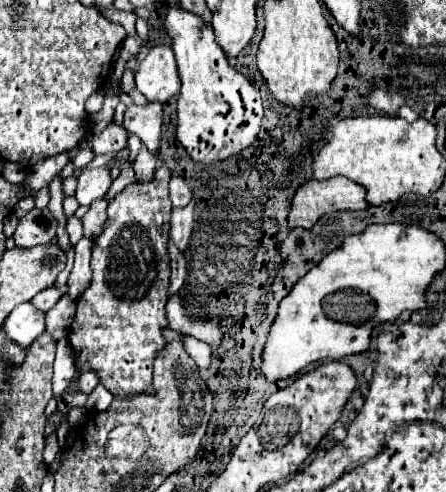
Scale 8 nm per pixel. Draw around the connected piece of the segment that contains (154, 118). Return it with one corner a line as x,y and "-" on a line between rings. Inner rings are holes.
145,103
145,105
129,105
125,109
123,125
127,131
135,133
151,153
159,149
159,135
161,135
161,119
163,107
161,103

